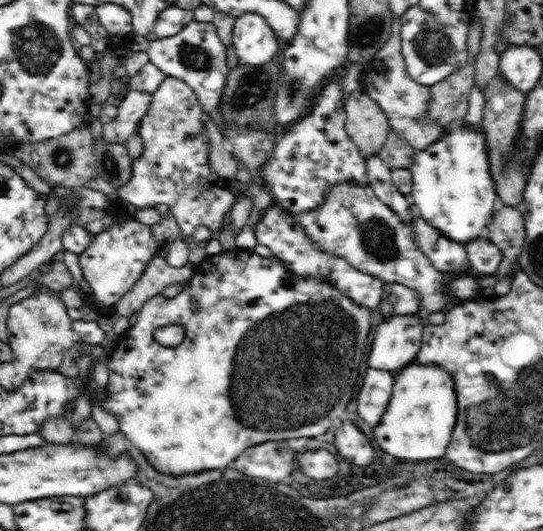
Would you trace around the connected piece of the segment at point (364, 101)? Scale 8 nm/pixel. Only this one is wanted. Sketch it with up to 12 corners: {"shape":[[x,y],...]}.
{"shape":[[361,88],[349,94],[346,130],[363,155],[379,154],[391,126]]}

